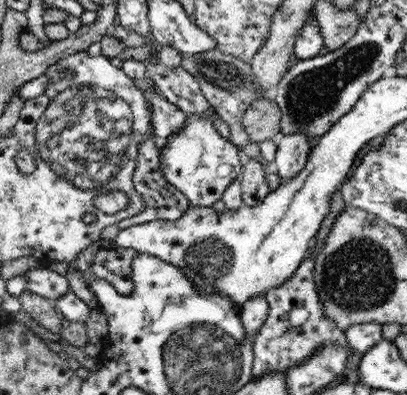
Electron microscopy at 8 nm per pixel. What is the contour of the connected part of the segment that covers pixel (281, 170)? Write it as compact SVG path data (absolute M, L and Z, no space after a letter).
M285 134L277 139L278 147L272 167L280 176L280 180L291 180L301 172L309 158L313 148L310 138L306 134Z

